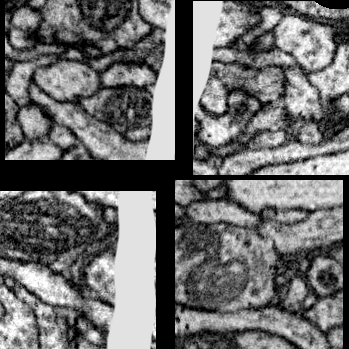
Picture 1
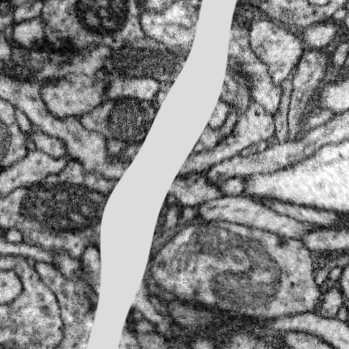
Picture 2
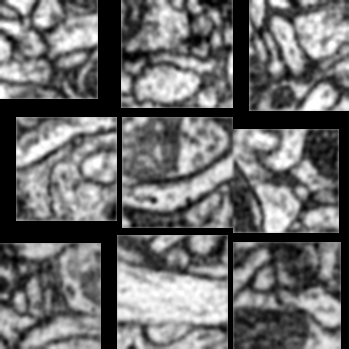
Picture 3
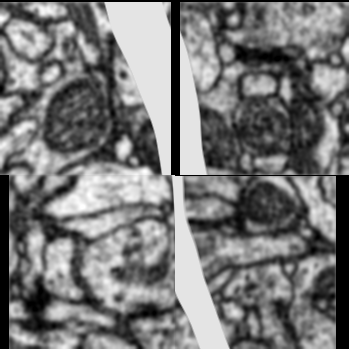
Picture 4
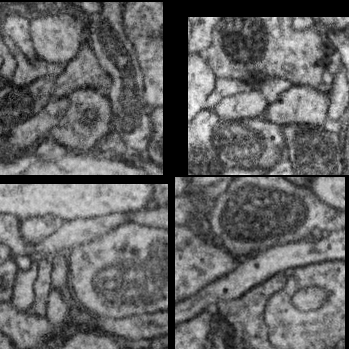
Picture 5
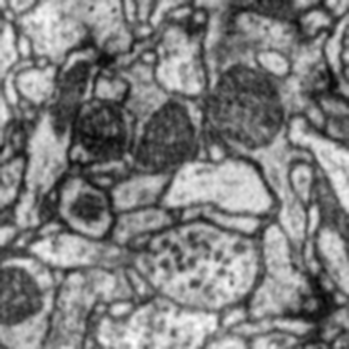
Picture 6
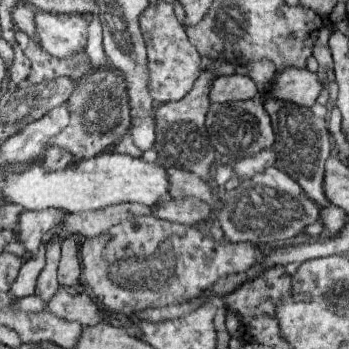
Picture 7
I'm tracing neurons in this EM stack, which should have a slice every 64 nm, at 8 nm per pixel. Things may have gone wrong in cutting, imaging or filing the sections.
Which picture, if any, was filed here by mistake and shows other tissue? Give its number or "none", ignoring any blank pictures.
none

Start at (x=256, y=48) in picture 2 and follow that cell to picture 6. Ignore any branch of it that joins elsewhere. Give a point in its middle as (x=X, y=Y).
(x=310, y=24)

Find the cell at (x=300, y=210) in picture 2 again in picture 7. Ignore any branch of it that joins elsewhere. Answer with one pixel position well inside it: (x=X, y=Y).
(x=33, y=225)

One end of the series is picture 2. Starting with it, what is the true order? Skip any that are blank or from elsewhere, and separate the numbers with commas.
2, 1, 3, 5, 7, 4, 6

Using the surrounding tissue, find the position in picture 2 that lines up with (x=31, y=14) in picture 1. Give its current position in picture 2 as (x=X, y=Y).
(x=26, y=24)

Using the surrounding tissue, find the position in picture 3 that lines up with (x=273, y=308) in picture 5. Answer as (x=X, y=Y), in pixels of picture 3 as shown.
(x=61, y=177)

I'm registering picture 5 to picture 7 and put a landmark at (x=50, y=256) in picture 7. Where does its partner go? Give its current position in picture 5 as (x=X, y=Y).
(x=43, y=265)

